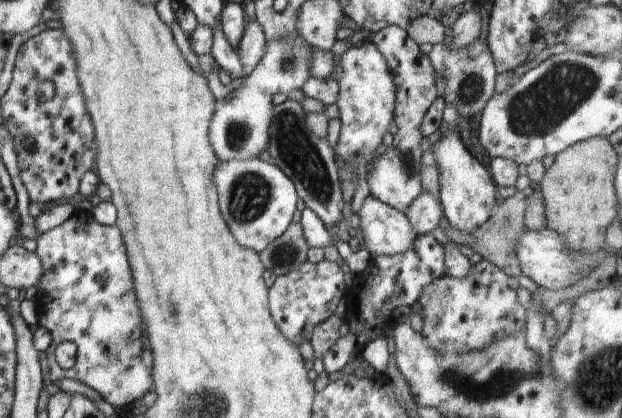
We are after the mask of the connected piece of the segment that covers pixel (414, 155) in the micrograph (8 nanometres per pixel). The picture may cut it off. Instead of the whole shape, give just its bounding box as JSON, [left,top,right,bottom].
[367,25,437,212]

